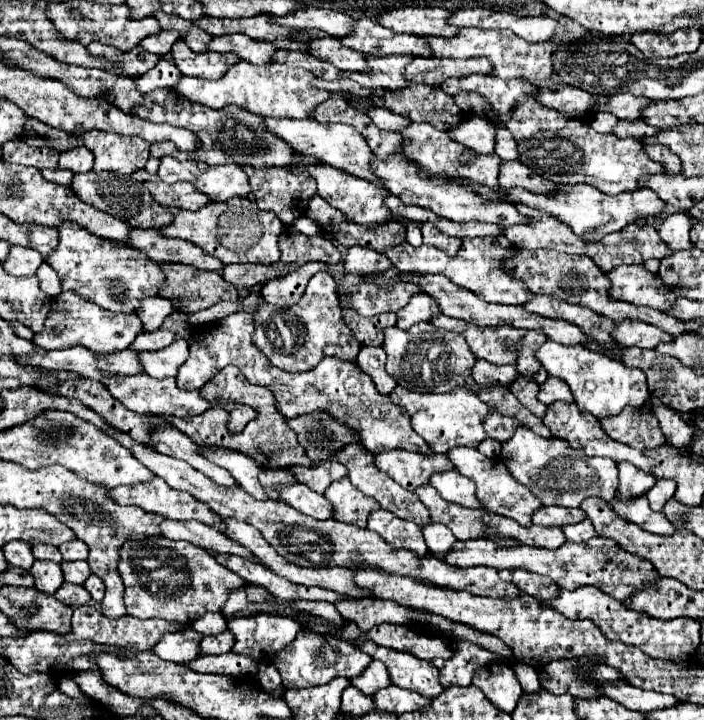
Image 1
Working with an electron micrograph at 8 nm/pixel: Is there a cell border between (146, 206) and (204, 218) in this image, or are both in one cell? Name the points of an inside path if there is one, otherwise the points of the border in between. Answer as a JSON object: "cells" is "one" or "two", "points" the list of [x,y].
{"cells":"two","points":[[160,230],[162,228],[168,227],[171,223],[173,223],[173,212],[171,209]]}

